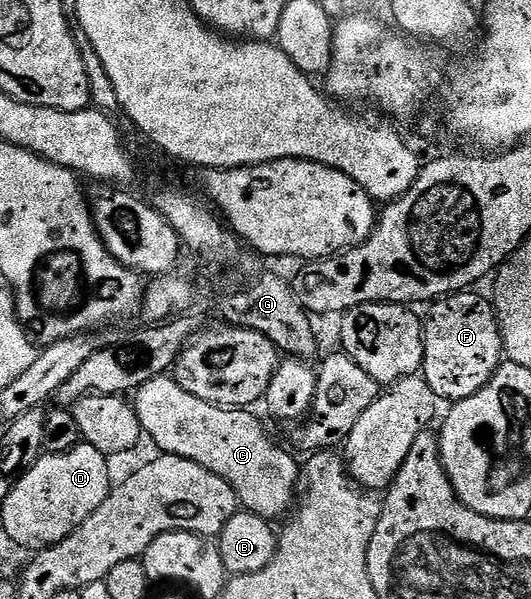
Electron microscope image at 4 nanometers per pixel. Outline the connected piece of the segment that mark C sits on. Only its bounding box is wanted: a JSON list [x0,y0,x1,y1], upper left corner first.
[133,375,301,521]

